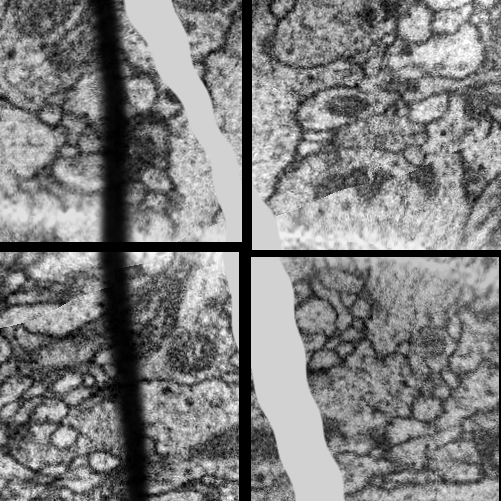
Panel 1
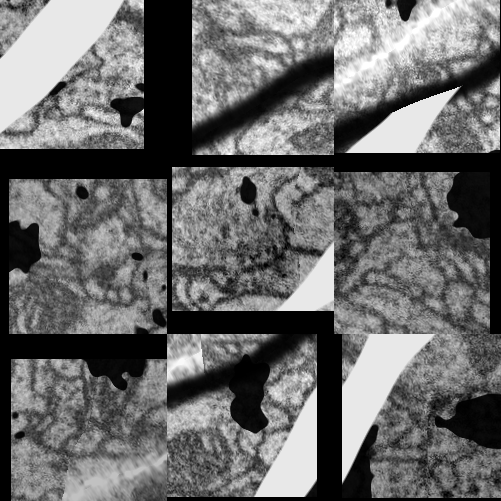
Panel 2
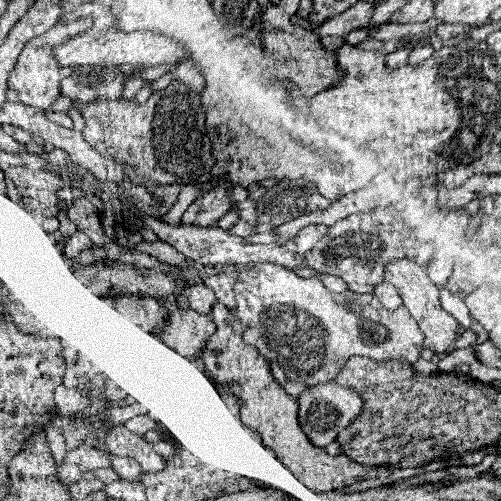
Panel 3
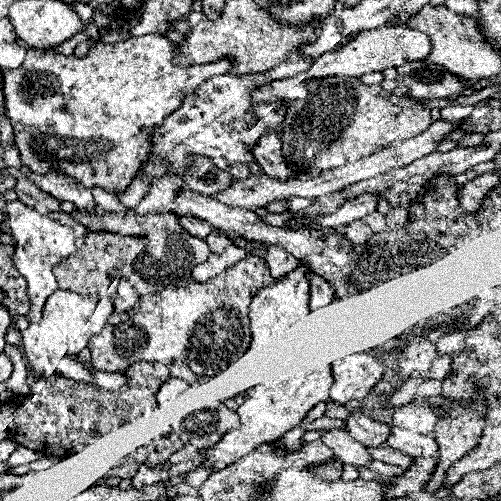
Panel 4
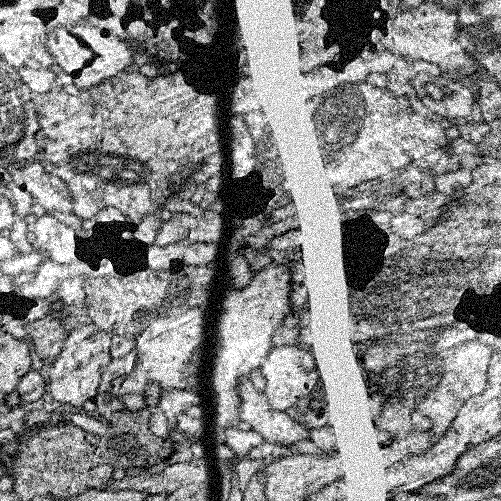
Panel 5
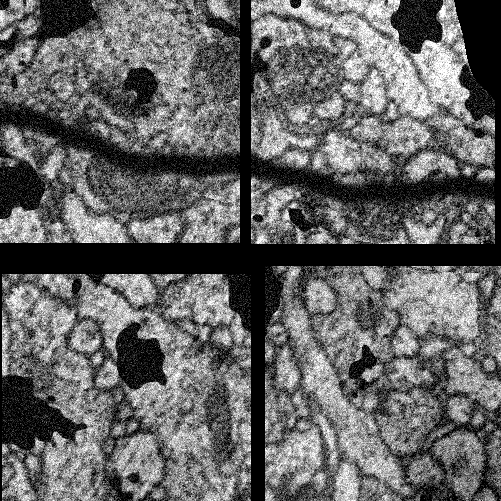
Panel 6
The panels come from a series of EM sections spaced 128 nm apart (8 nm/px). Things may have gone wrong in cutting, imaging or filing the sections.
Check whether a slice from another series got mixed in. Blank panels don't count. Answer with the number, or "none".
none

